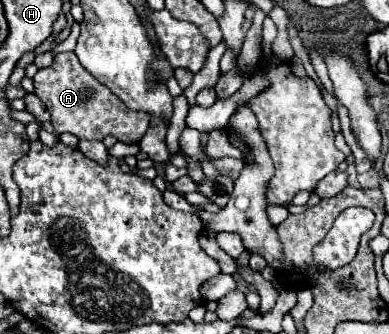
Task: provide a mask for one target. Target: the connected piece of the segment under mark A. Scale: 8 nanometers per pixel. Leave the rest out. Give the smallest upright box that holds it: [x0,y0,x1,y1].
[33,53,149,143]

